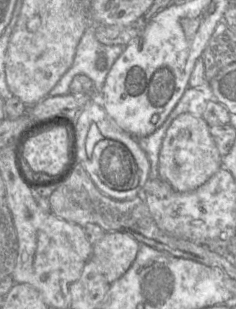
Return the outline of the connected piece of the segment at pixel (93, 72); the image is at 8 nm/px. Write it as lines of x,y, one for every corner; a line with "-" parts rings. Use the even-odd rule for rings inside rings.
90,21
77,45
72,65
49,92
48,96
69,94
73,78
76,75
86,75
94,84
94,92
90,94
91,101
102,104
102,89
106,77
114,62
124,51
125,46
100,43
95,36
97,26
-
99,57
105,57
106,60
105,67
102,70
97,68

